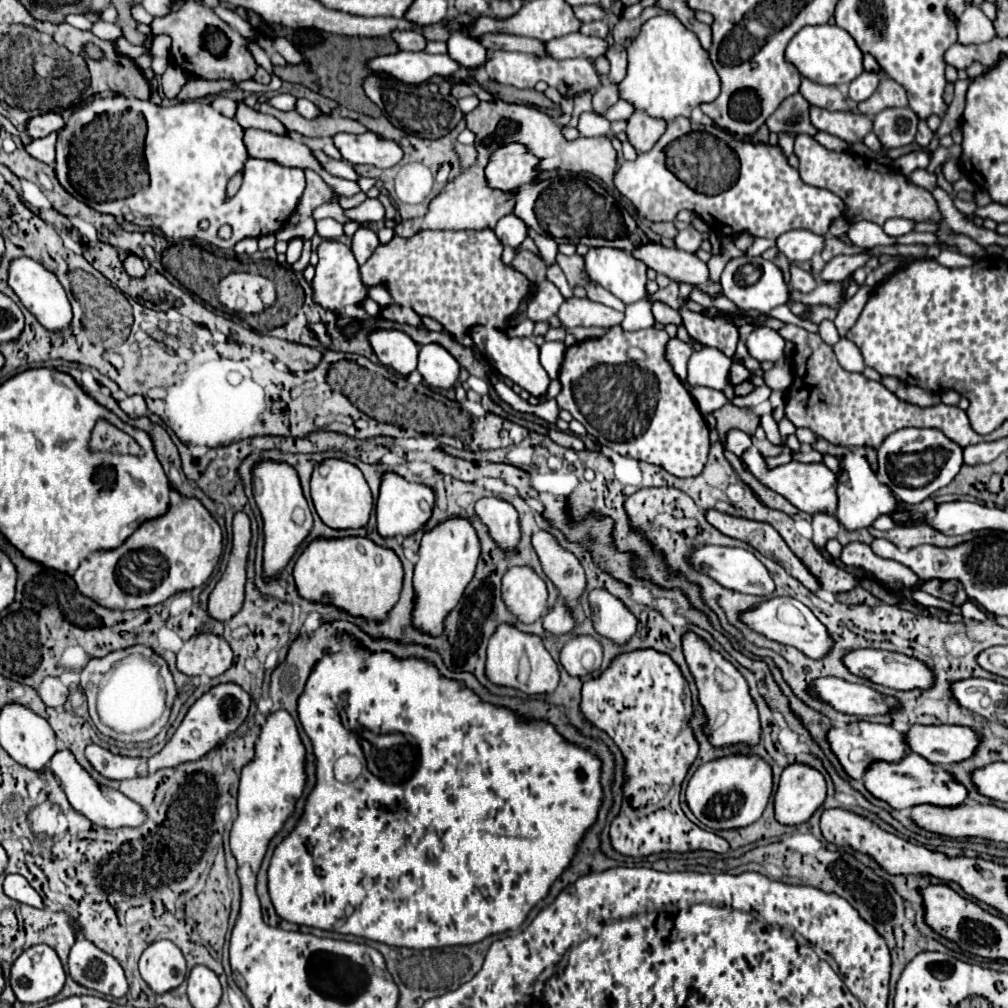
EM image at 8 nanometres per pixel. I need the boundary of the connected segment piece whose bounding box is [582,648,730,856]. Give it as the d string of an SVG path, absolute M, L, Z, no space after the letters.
M646 648L612 658L610 666L582 686L584 716L604 730L626 758L626 804L610 826L612 846L626 856L656 852L712 850L728 852L730 844L716 832L706 832L686 818L680 808L680 784L698 756L698 740L690 728L692 692L680 666L664 652Z

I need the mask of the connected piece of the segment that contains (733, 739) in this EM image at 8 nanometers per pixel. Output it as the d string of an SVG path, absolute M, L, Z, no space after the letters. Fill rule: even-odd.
M686 632L682 636L682 648L688 662L688 668L696 680L698 692L700 692L700 704L704 706L704 712L708 716L708 724L704 732L708 734L710 742L714 746L730 746L730 744L758 744L760 740L760 722L758 722L758 708L750 696L748 682L740 674L740 670L728 662L720 652L712 650L700 636L694 632ZM718 676L726 676L732 680L732 688L722 688L718 682Z

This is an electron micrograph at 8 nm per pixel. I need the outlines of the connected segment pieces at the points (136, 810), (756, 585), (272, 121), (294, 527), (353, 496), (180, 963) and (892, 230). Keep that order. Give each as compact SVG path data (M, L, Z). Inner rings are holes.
M58 750L48 768L52 770L52 774L60 780L60 786L64 788L66 796L68 796L68 802L72 804L72 808L84 816L88 816L94 824L98 826L104 826L104 828L122 828L122 826L140 826L144 822L144 814L142 814L142 808L128 800L122 792L114 790L114 788L108 788L108 786L100 786L80 764L78 760L74 758L74 754L70 750Z
M700 546L692 552L690 562L696 570L702 570L710 578L714 578L724 588L742 592L742 594L756 594L756 596L770 596L776 590L776 584L766 570L766 566L746 548L726 548L726 546Z
M238 102L238 110L234 118L242 128L258 128L258 130L274 132L274 134L286 134L286 128L280 124L280 120L276 120L274 116L260 114L254 108L246 106L244 102Z
M276 460L256 462L256 466L252 468L252 490L264 520L264 576L272 578L280 574L280 570L288 564L288 560L296 552L298 544L308 536L312 528L312 514L302 494L298 472L288 462L276 462ZM296 508L304 510L304 522L300 524L294 520Z
M328 458L314 468L310 490L312 490L312 502L318 516L330 528L344 530L344 528L358 528L368 524L370 510L372 510L372 494L358 466L340 458Z
M170 940L152 942L140 956L140 974L156 992L164 994L186 980L186 960L182 950Z
M890 218L886 220L886 224L882 226L884 232L888 236L904 236L908 232L914 232L914 226L916 222L914 220L906 220L906 218Z

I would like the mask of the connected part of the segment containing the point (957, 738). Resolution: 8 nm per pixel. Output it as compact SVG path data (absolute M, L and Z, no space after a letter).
M912 726L908 732L908 748L920 756L924 756L932 764L940 764L950 768L958 762L964 762L976 754L978 744L982 742L982 734L970 726Z

